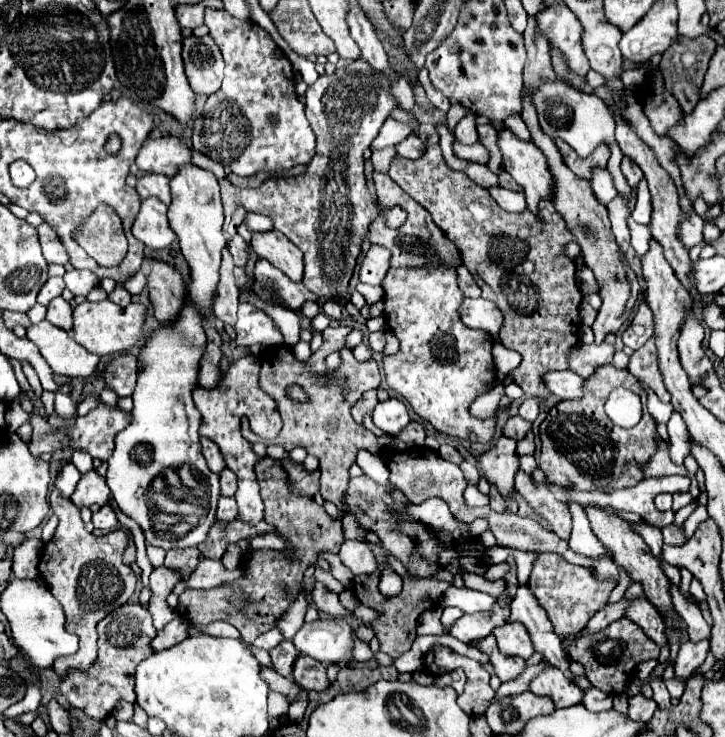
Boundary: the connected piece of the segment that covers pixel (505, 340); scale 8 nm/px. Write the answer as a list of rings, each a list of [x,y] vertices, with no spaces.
[[[438,144],[428,146],[418,160],[402,158],[396,154],[390,164],[390,176],[398,182],[400,188],[406,190],[406,194],[410,194],[418,204],[422,204],[430,212],[434,224],[458,246],[464,266],[470,270],[476,284],[482,288],[482,298],[494,302],[504,314],[504,328],[500,330],[498,336],[506,348],[516,350],[522,356],[522,364],[514,372],[510,372],[514,382],[520,384],[526,396],[548,398],[550,392],[546,390],[542,376],[548,370],[568,368],[566,354],[578,342],[578,332],[580,332],[578,306],[582,300],[574,276],[576,266],[572,260],[564,258],[562,254],[562,246],[572,242],[574,238],[566,230],[566,224],[560,218],[560,214],[552,210],[554,208],[552,202],[540,200],[536,216],[530,210],[524,210],[520,214],[506,212],[496,202],[492,206],[492,196],[486,188],[472,182],[464,172],[456,172],[448,168]]]

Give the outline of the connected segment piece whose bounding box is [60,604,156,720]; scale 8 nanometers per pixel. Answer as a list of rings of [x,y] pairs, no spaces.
[[[126,604],[110,612],[98,624],[98,660],[88,672],[70,672],[60,684],[60,692],[66,700],[82,710],[86,716],[94,720],[104,720],[112,714],[120,700],[136,702],[134,694],[134,674],[136,666],[152,654],[152,640],[156,638],[156,628],[152,624],[152,616],[140,604]]]

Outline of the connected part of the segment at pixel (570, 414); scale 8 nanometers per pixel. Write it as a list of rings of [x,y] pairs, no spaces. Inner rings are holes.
[[[612,364],[600,366],[592,376],[584,380],[584,398],[562,400],[558,402],[546,416],[540,426],[542,454],[540,468],[546,478],[558,486],[566,486],[572,490],[612,490],[612,482],[622,474],[624,464],[642,464],[656,450],[654,442],[656,422],[646,412],[646,392],[640,388],[638,380],[628,370],[616,370]],[[624,386],[636,392],[642,398],[644,414],[636,428],[620,428],[616,426],[604,412],[604,402],[608,394]]]

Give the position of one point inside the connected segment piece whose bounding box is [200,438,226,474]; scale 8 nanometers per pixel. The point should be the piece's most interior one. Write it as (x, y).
(215, 461)

